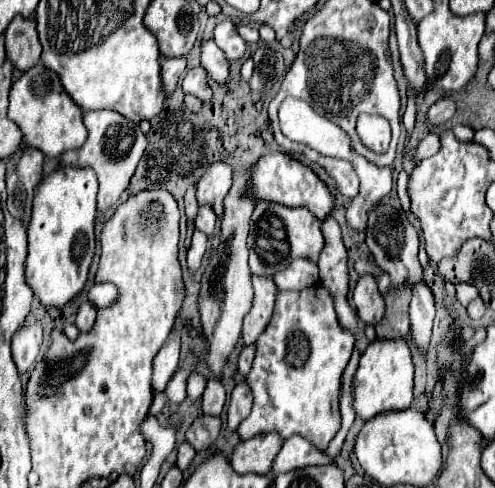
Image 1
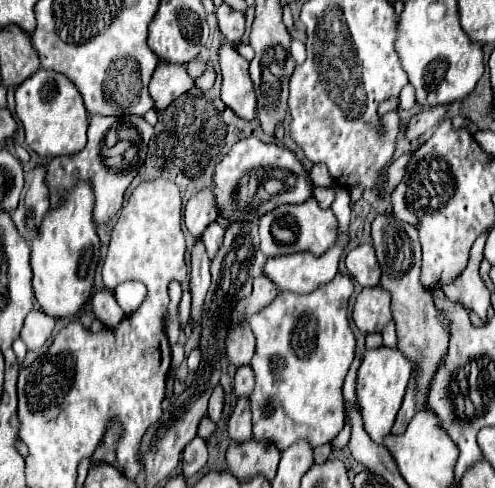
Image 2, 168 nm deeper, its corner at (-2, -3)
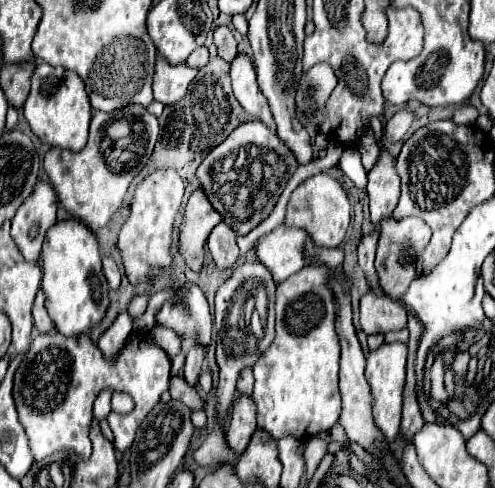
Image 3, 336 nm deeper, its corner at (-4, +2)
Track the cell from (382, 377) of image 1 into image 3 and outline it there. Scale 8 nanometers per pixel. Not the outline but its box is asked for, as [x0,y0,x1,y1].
[365,344,407,442]

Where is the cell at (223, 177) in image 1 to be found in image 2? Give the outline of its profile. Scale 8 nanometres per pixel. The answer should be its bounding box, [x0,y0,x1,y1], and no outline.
[185,189,219,239]

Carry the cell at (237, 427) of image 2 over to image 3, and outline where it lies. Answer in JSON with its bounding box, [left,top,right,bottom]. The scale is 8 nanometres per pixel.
[227,394,257,454]

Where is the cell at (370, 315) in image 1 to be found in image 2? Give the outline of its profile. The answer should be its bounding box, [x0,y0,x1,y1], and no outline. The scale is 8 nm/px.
[353,287,393,333]

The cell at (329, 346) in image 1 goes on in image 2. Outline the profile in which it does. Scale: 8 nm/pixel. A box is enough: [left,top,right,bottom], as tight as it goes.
[249,273,355,451]

